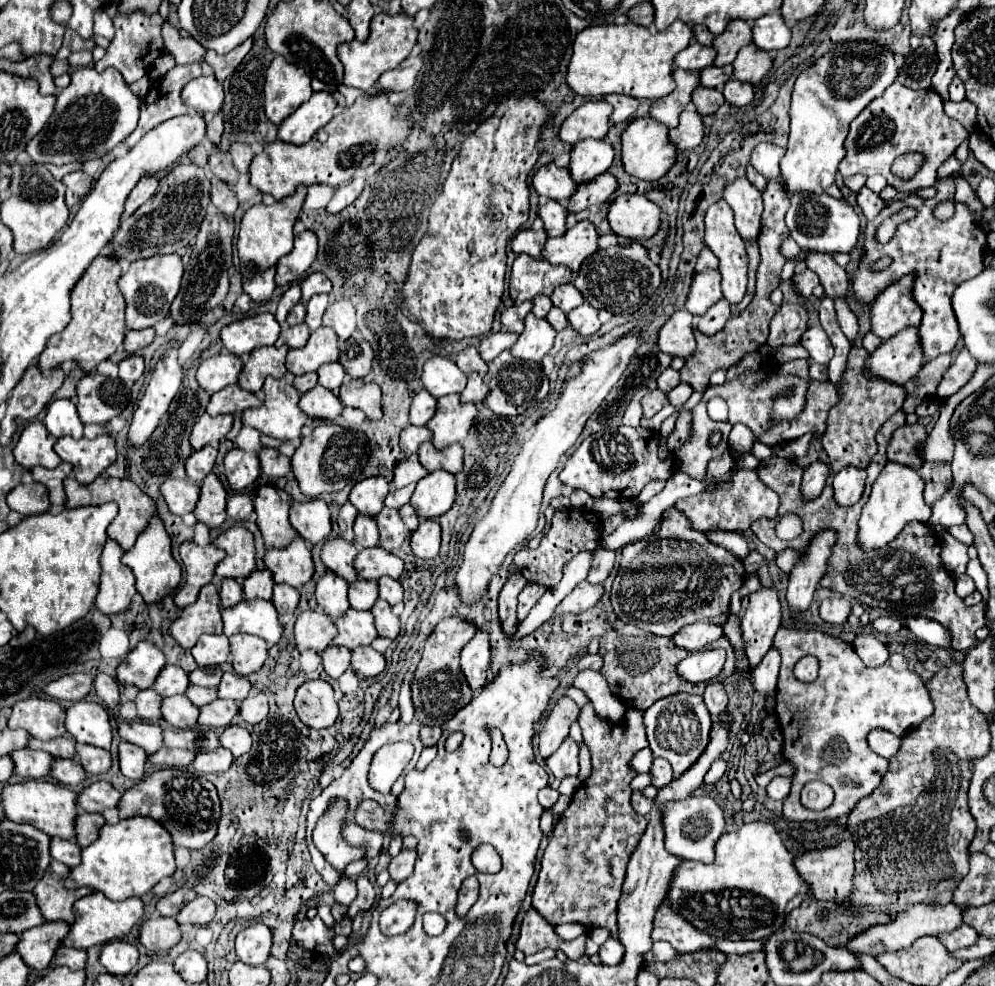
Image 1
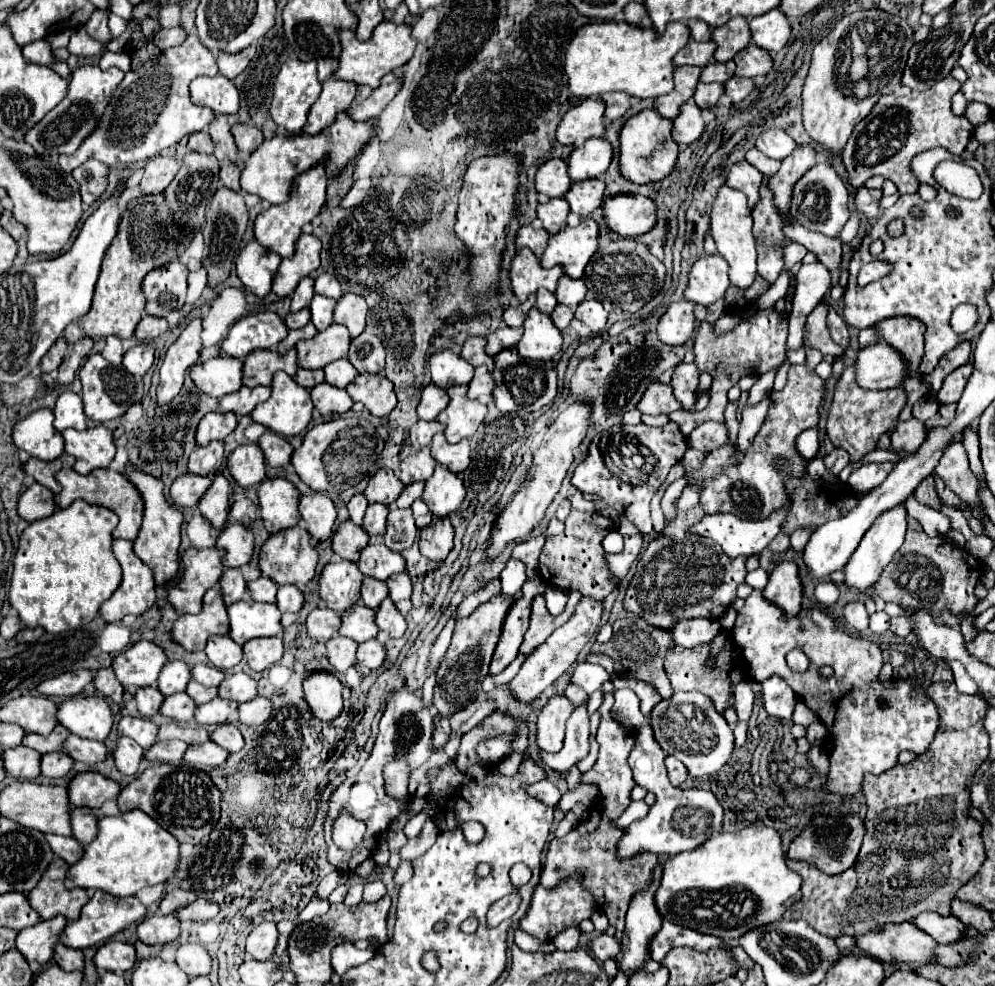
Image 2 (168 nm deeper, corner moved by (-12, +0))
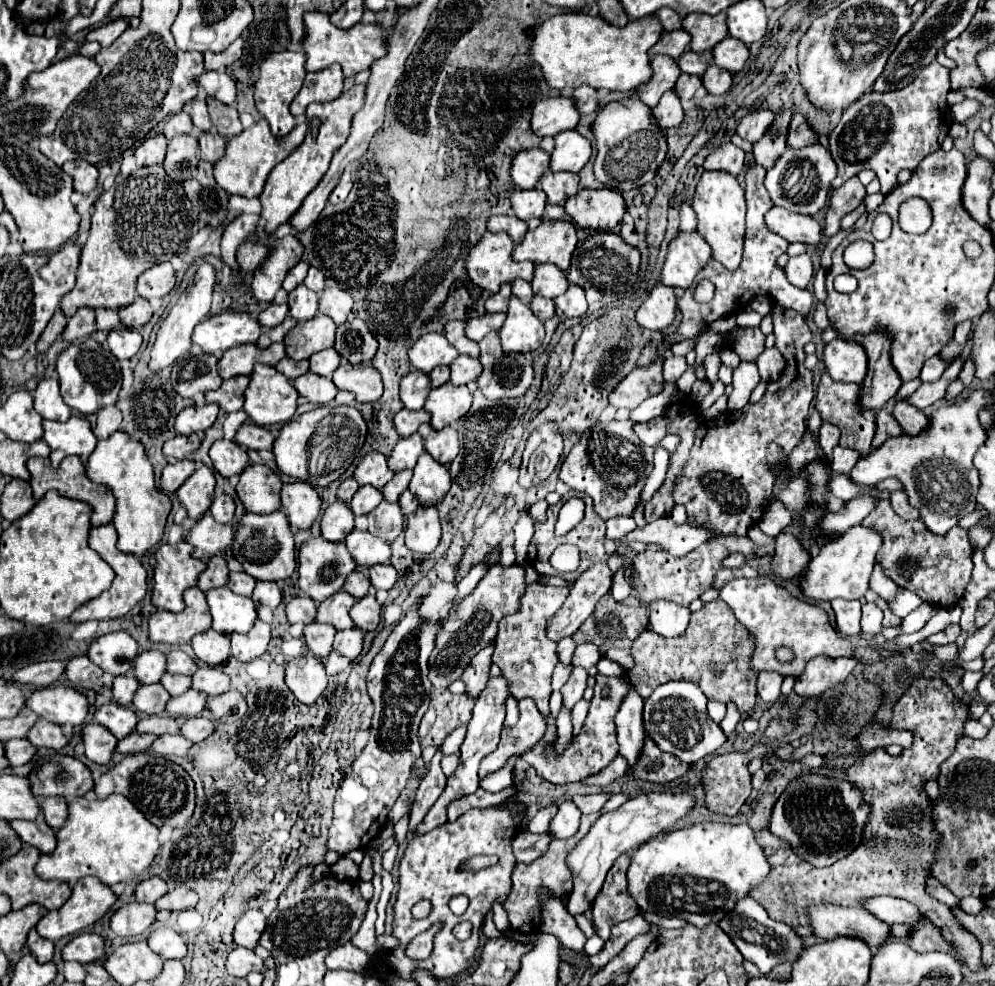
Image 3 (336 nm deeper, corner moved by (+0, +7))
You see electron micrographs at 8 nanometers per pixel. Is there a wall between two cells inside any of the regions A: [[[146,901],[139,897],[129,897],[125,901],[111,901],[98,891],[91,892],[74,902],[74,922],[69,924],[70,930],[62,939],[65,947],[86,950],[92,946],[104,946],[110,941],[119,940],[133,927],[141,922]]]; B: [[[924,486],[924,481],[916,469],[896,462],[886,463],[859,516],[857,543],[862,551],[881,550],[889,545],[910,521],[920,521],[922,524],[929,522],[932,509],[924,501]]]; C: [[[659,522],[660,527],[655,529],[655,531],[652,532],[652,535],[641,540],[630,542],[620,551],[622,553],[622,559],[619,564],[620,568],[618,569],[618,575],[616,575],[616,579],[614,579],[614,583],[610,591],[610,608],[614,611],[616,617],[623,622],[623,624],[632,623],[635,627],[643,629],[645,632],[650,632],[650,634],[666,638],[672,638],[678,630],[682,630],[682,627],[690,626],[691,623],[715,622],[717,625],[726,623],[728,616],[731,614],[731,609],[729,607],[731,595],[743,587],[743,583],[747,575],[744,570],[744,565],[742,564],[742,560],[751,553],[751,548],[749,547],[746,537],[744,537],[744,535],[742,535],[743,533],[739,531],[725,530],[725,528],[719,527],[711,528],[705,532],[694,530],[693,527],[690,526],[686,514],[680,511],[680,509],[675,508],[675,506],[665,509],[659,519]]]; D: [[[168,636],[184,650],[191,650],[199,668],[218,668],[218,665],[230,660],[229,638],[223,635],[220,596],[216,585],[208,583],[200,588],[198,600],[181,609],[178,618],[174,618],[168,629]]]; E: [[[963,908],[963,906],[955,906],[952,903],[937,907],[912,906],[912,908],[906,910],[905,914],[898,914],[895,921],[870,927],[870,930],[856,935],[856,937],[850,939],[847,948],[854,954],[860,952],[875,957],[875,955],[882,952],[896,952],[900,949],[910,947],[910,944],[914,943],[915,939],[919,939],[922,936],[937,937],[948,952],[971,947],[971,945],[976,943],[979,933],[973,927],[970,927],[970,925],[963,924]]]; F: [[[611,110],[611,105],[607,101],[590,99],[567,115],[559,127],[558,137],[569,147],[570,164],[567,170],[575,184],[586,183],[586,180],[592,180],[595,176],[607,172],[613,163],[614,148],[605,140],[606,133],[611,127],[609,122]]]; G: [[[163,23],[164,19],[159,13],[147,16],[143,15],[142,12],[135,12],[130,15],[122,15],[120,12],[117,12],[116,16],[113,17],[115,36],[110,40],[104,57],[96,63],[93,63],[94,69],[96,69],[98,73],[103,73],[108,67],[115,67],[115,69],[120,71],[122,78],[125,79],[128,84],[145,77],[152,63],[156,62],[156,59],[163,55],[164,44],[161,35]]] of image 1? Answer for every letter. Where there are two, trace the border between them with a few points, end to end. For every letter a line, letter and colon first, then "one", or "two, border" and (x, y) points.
A: one
B: one
C: two, border (705, 532), (705, 536), (709, 540), (741, 560)
D: two, border (222, 634), (203, 634), (193, 644), (191, 650)
E: two, border (962, 924), (948, 930), (934, 935)
F: two, border (604, 139), (584, 138), (569, 147)
G: one

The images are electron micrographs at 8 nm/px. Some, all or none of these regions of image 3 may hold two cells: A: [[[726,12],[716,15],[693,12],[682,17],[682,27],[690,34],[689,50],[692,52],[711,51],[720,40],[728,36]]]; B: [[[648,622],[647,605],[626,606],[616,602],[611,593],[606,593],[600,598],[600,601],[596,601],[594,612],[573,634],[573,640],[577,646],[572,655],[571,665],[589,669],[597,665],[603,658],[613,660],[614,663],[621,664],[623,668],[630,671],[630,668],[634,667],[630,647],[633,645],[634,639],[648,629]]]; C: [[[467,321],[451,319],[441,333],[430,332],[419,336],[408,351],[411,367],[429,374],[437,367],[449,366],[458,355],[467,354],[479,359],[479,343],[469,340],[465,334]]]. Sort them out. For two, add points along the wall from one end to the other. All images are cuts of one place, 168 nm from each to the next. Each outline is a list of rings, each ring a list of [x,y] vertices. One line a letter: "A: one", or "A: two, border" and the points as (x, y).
A: one
B: two, border (577, 645), (579, 643), (591, 642), (597, 647), (602, 657)
C: two, border (442, 332), (443, 336), (459, 354)

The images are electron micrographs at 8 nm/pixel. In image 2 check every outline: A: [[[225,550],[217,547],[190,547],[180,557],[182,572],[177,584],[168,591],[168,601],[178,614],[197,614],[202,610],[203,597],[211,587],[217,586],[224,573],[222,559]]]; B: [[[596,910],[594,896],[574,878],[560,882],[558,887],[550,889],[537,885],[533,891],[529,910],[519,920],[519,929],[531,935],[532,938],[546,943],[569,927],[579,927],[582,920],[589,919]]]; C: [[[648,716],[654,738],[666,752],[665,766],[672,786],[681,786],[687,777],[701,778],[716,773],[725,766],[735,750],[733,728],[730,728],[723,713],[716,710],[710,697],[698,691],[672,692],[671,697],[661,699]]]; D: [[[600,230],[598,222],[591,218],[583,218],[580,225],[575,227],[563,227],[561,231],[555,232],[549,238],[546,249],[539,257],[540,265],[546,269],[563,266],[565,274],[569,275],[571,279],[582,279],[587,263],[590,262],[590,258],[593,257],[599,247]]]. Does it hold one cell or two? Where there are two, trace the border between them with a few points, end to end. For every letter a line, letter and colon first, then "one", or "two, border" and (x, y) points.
A: one
B: one
C: two, border (667, 756), (671, 754), (677, 758), (685, 767), (688, 776)
D: one

